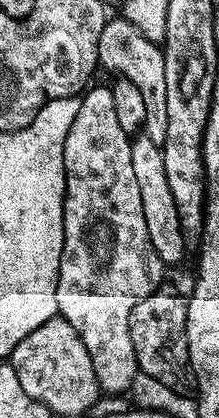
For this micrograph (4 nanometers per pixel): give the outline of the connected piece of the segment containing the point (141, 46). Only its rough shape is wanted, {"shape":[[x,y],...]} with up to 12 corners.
{"shape":[[107,19],[98,63],[144,98],[144,134],[168,126],[164,54],[132,22]]}

